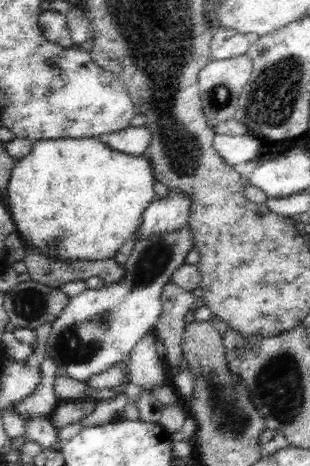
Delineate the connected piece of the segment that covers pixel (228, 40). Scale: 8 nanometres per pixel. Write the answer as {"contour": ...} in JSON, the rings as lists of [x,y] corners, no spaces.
{"contour":[[[223,27],[213,30],[210,43],[211,59],[227,60],[246,54],[249,41],[245,34]]]}

